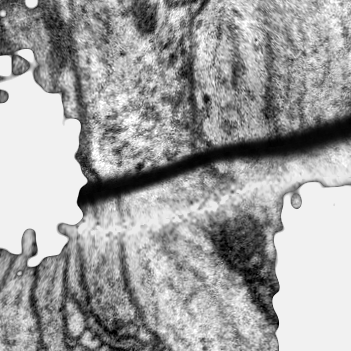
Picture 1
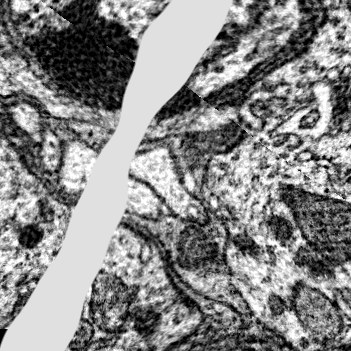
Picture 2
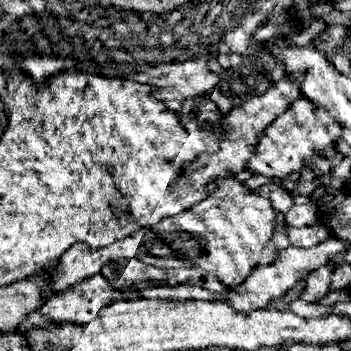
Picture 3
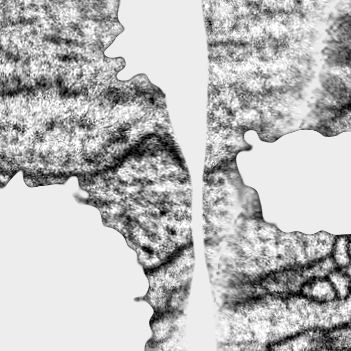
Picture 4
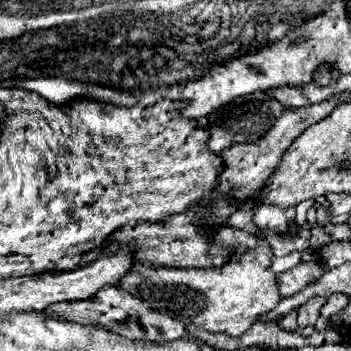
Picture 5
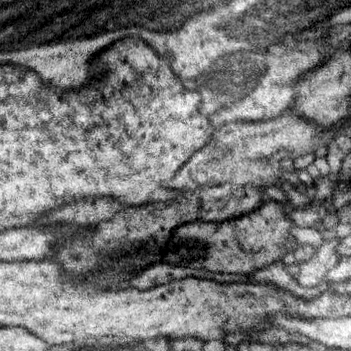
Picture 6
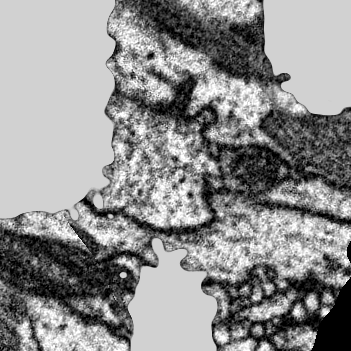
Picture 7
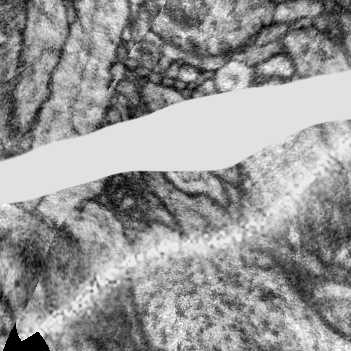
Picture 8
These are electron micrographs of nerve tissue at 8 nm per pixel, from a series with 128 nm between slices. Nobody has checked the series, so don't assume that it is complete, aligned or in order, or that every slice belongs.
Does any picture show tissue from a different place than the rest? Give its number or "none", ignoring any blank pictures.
2

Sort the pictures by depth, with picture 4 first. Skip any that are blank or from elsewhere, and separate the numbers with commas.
4, 1, 7, 6, 5, 3, 8

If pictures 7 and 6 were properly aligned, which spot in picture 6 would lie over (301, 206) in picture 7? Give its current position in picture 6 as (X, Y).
(311, 85)

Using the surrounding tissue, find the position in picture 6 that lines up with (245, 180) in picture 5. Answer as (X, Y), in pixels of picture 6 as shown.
(230, 132)

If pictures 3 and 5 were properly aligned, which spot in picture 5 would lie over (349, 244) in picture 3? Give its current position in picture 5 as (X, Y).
(328, 280)

